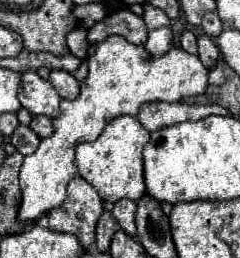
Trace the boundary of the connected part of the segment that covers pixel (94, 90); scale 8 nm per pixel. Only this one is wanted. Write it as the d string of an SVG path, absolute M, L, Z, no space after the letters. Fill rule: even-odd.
M109 36L99 42L89 56L89 74L81 82L79 98L61 100L61 114L53 120L53 136L43 138L39 148L23 160L19 172L23 192L19 220L37 220L41 214L63 204L67 184L77 176L73 158L77 144L97 140L109 120L121 114L135 116L145 102L179 102L203 94L207 90L207 76L209 68L203 66L199 56L181 50L181 46L173 46L165 56L153 58L143 46L135 46L121 36Z

